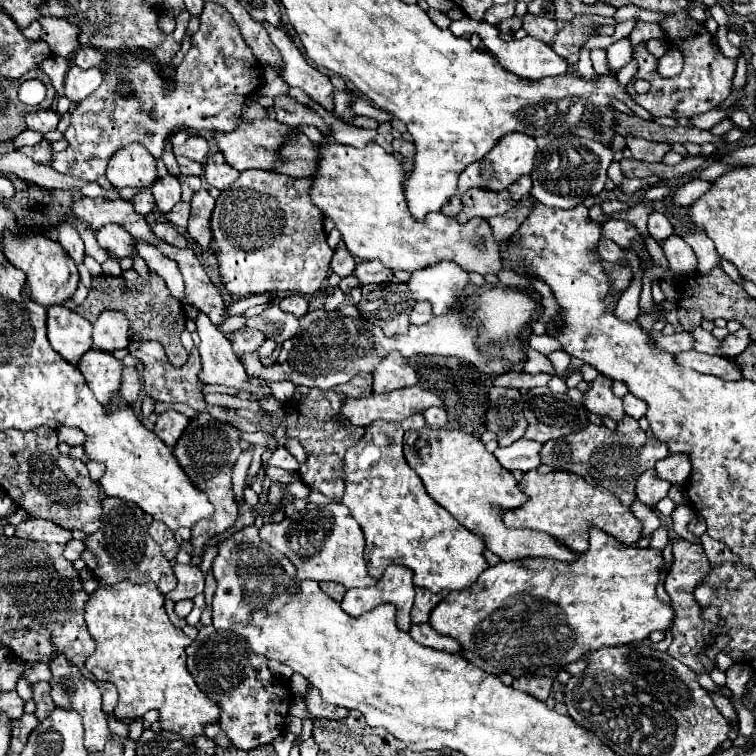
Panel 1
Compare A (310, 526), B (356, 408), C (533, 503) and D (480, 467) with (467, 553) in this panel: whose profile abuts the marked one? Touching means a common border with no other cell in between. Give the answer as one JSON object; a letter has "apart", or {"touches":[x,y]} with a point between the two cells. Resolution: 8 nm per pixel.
{"A":{"touches":[363,538]},"B":{"touches":[383,420]},"C":"apart","D":{"touches":[435,500]}}

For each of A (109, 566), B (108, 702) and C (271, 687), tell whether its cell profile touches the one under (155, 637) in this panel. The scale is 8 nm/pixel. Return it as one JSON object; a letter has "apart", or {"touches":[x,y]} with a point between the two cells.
{"A":{"touches":[136,583]},"B":{"touches":[117,698]},"C":{"touches":[197,685]}}

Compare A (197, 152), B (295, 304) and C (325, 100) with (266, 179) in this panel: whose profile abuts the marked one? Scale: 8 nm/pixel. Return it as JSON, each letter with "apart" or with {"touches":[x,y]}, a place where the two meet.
{"A":"apart","B":{"touches":[295,292]},"C":"apart"}

